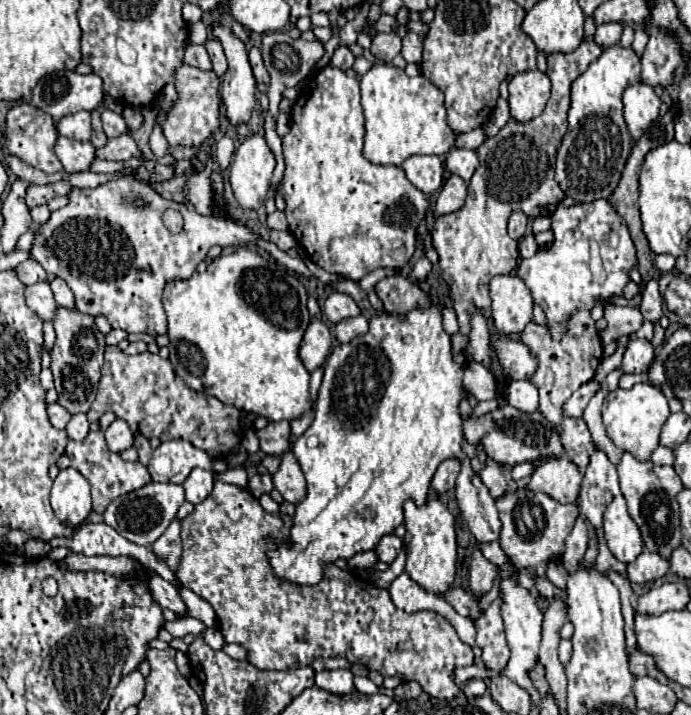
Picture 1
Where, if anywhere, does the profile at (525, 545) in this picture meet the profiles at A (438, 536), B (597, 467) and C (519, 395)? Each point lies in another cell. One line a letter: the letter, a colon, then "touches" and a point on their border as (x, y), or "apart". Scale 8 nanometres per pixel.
A: apart
B: touches (578, 508)
C: apart

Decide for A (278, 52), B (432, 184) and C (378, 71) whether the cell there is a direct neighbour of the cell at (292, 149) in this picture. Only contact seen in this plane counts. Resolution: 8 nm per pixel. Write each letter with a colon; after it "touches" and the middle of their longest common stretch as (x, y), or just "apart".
A: touches (284, 164)
B: touches (411, 182)
C: touches (364, 133)

